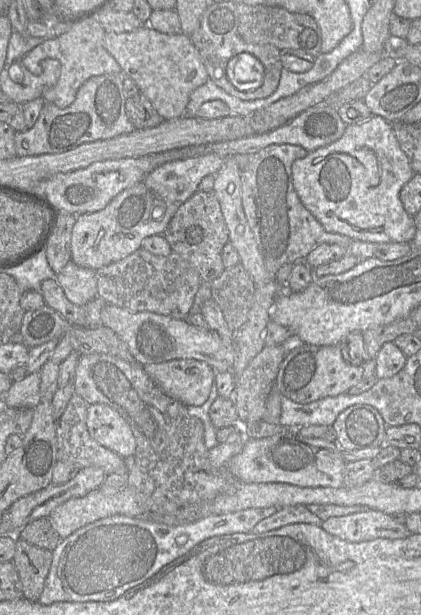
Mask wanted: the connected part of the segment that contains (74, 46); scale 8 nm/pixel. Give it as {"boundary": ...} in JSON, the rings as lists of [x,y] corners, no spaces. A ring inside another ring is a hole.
{"boundary":[[[89,18],[73,24],[67,32],[45,40],[21,58],[21,63],[34,75],[43,72],[45,60],[56,59],[60,62],[60,76],[56,85],[42,94],[45,102],[50,102],[59,108],[66,108],[75,100],[81,85],[91,77],[122,72],[120,65],[104,47],[105,34],[98,20]]]}

